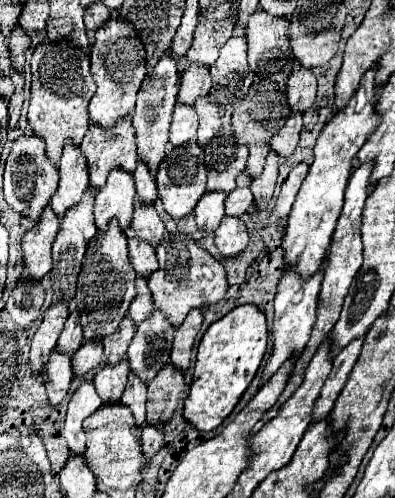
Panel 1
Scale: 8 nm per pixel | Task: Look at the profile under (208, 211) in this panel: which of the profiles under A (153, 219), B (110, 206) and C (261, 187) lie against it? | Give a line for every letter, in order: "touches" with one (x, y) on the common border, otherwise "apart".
A: apart
B: apart
C: apart

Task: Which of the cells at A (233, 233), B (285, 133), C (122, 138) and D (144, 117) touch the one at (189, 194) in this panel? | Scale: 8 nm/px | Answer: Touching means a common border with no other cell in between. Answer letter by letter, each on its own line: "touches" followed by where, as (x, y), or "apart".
A: apart
B: apart
C: apart
D: touches (164, 156)

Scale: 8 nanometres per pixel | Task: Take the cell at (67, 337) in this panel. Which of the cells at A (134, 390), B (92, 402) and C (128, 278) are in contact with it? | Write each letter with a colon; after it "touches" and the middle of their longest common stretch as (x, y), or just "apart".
A: apart
B: apart
C: touches (80, 323)

